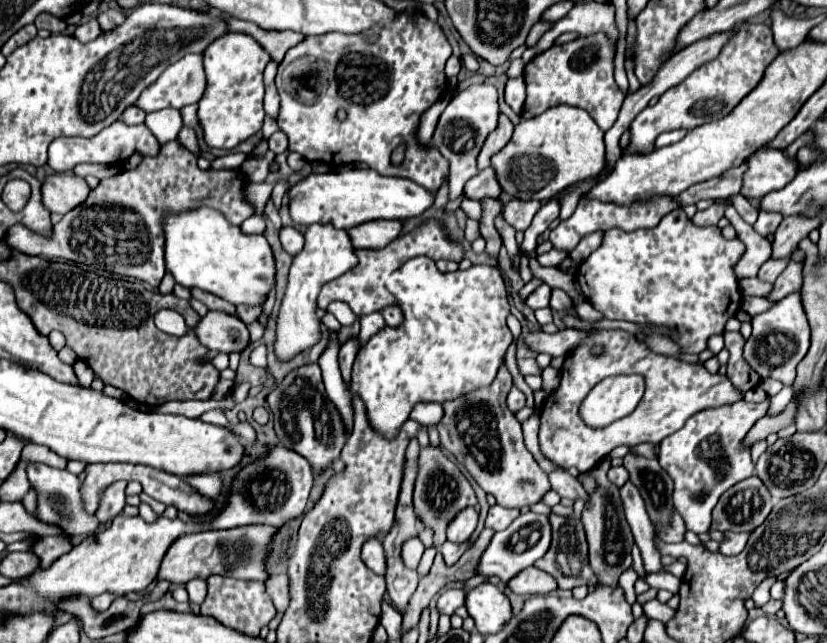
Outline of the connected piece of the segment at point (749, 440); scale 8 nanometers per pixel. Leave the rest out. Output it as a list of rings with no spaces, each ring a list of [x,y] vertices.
[[[791,400],[791,404],[787,406],[787,410],[785,410],[781,416],[775,416],[775,418],[765,416],[765,418],[761,418],[761,420],[751,428],[751,432],[747,434],[745,444],[749,444],[749,446],[751,446],[751,444],[755,444],[757,440],[767,438],[771,432],[779,432],[779,430],[781,430],[781,426],[787,426],[787,424],[791,424],[791,422],[793,422],[795,412],[797,412],[797,402],[793,402],[793,400]]]

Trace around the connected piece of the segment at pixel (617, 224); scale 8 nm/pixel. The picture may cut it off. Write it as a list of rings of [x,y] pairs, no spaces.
[[[665,196],[657,198],[657,200],[645,200],[645,204],[633,204],[633,208],[625,208],[619,204],[605,204],[601,200],[581,198],[577,210],[567,220],[561,220],[561,224],[555,230],[551,230],[551,242],[555,248],[571,252],[585,234],[591,234],[595,230],[609,230],[609,228],[621,228],[627,232],[637,230],[637,228],[653,228],[661,222],[661,218],[665,214],[669,214],[675,208],[679,208],[675,198],[665,198]]]

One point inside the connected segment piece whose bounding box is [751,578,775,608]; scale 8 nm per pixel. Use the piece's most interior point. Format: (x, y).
(761, 596)

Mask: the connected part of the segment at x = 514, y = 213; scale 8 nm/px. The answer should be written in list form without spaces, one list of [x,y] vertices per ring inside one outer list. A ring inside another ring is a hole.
[[[509,200],[503,204],[503,216],[515,230],[527,230],[539,208],[539,200]]]

